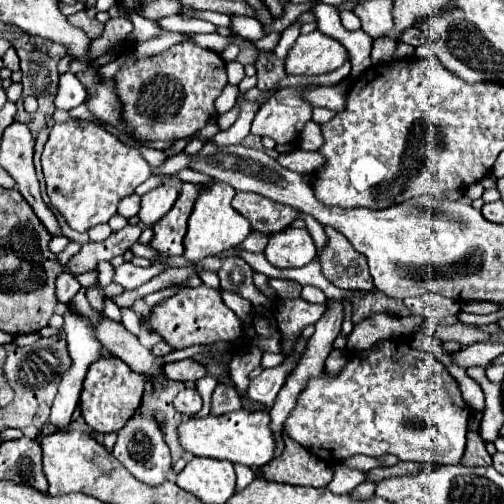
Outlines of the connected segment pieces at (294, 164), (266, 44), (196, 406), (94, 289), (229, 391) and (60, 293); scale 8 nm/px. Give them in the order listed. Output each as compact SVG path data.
M294 150L290 154L280 154L278 156L280 166L298 172L298 174L312 174L318 168L322 168L322 164L326 164L326 158L320 152L306 152L306 150Z
M272 32L268 34L266 37L254 41L255 47L260 50L265 50L268 52L273 52L276 45L278 44L278 41L280 40L280 33Z
M184 388L176 394L174 398L174 408L182 414L182 416L192 416L202 408L202 398L198 394L196 388Z
M98 282L86 288L86 298L88 298L88 304L94 308L94 312L104 316L102 312L104 310L104 290L98 286Z
M218 384L214 394L212 394L210 414L212 416L222 416L226 412L234 412L234 410L240 410L240 408L242 408L242 402L240 402L236 390L226 386L226 384Z
M62 272L58 278L56 278L56 298L60 304L66 304L68 300L74 298L74 294L78 292L80 284L76 282L76 278L68 272Z

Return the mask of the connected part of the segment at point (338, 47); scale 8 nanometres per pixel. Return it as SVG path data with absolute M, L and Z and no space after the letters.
M314 30L306 36L298 36L288 50L284 70L292 76L318 76L340 68L346 58L348 52L338 40Z

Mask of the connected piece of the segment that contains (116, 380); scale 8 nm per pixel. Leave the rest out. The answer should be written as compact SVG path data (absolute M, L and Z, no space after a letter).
M104 354L98 362L94 362L90 366L90 372L86 374L84 390L80 396L82 418L98 434L118 432L126 424L126 420L138 410L142 392L144 392L144 384L146 384L146 378L142 374L132 372L128 368L128 364L124 364L116 356Z

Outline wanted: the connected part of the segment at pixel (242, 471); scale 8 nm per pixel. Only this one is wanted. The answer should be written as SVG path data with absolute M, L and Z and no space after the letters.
M236 464L234 470L236 470L236 492L240 492L240 490L244 490L254 480L254 474L252 474L250 468L240 466L240 464Z

